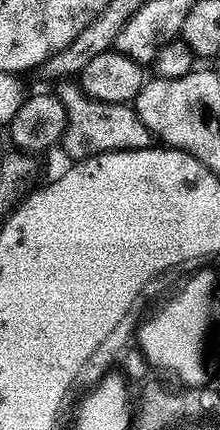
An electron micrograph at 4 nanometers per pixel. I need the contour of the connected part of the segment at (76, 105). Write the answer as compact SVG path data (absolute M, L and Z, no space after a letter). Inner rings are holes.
M64 83L58 89L62 107L66 107L66 131L62 135L60 145L69 158L69 162L85 161L94 155L117 153L118 151L142 151L153 148L154 138L150 127L142 123L131 104L102 103L98 99L88 97L81 91L79 84Z

